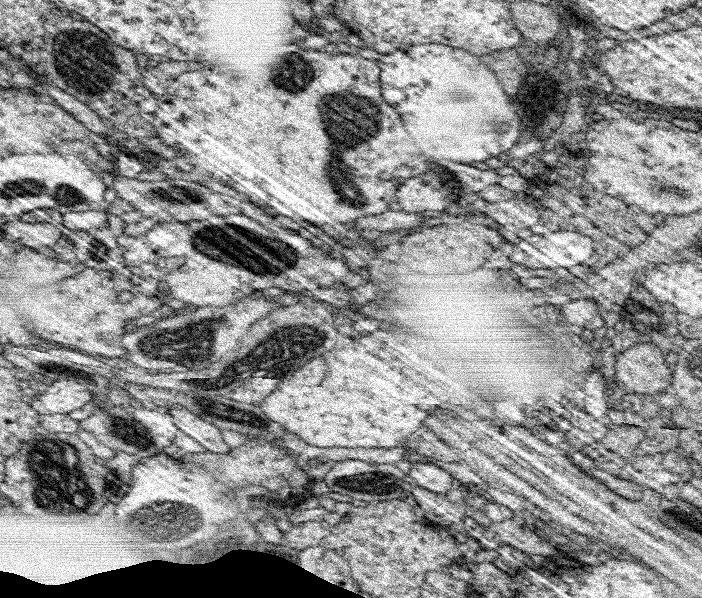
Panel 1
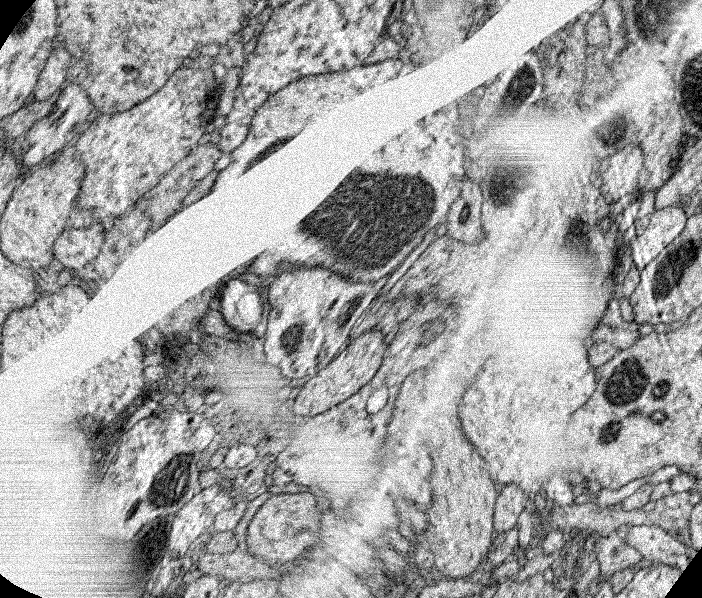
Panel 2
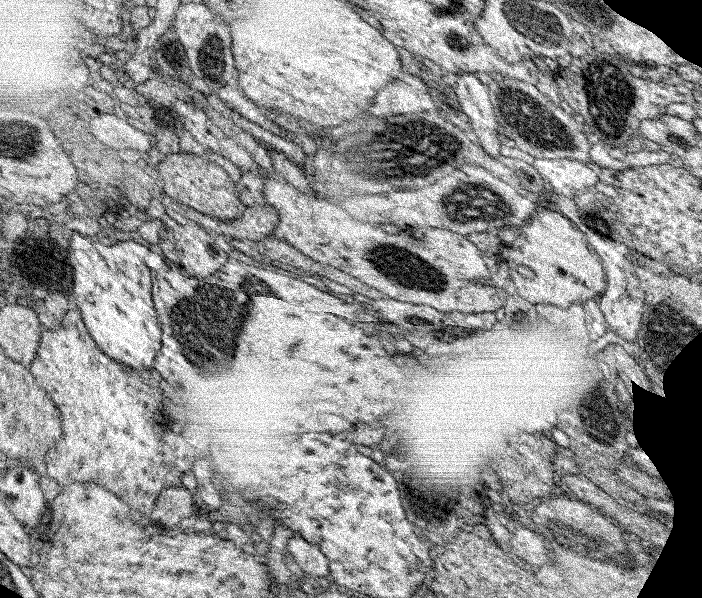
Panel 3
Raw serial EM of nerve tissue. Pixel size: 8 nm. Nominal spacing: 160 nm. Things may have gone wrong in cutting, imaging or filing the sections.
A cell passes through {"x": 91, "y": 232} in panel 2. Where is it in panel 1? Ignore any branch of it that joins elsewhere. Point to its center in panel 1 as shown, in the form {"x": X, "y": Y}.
{"x": 537, "y": 23}

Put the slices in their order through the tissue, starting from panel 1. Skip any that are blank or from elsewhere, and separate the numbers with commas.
1, 3, 2

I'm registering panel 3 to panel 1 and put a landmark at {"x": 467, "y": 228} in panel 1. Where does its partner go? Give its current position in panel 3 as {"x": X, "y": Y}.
{"x": 176, "y": 190}

